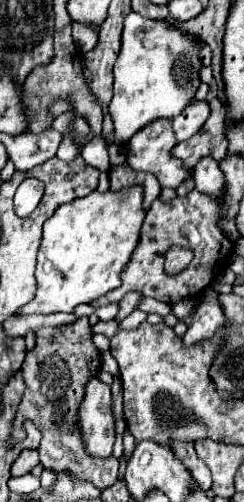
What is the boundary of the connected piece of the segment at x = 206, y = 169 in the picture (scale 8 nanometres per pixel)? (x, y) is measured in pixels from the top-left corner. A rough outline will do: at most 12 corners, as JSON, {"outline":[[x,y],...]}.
{"outline":[[213,159],[193,171],[197,191],[223,203],[225,175]]}

